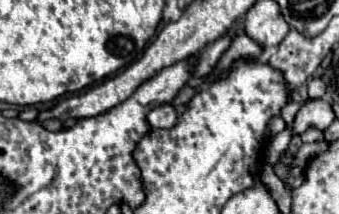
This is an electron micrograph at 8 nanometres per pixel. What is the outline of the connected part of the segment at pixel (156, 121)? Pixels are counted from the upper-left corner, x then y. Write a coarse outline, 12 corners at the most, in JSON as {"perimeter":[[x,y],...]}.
{"perimeter":[[171,104],[149,112],[149,126],[155,130],[173,128],[177,120]]}

